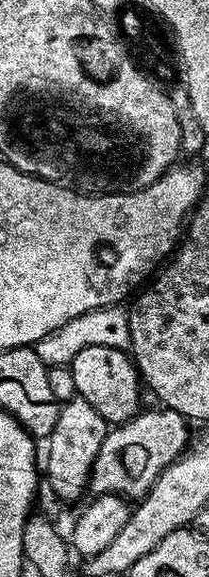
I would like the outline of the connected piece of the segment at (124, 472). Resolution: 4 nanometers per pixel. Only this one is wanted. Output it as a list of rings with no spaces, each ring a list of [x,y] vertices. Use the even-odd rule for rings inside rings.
[[[157,408],[141,410],[132,420],[107,432],[90,469],[88,485],[93,494],[126,497],[145,494],[162,471],[186,451],[192,439],[187,418],[171,409]]]

